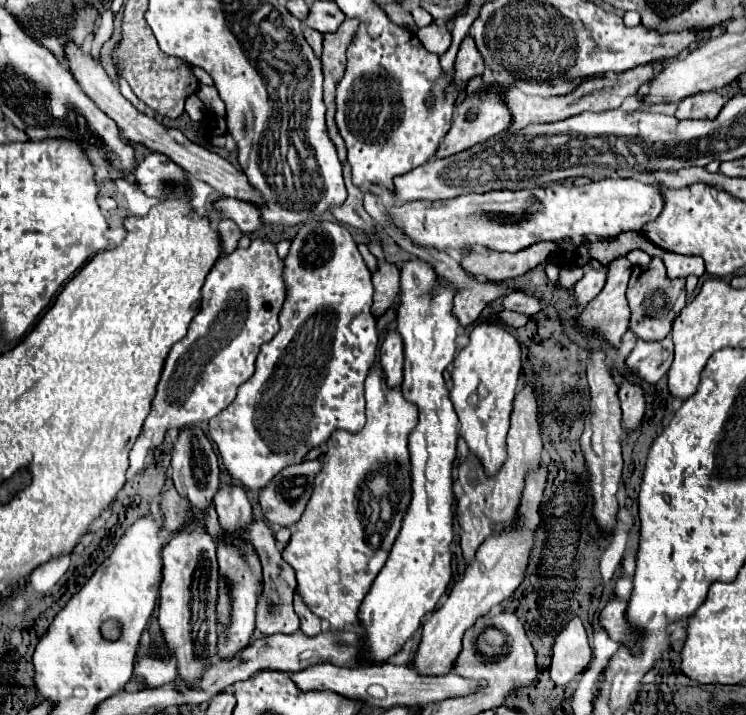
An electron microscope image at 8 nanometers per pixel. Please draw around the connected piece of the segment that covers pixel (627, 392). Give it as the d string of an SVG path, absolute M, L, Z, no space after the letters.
M624 380L620 384L620 402L622 402L622 420L626 430L634 430L646 410L646 396L640 384Z

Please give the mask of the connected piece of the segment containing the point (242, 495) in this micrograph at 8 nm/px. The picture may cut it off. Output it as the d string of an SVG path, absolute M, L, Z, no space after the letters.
M220 484L220 490L214 496L214 506L226 534L238 532L252 520L252 506L244 486Z

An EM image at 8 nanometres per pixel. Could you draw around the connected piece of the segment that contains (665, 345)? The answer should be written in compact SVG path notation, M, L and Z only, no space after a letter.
M670 336L656 342L638 340L636 348L630 352L626 360L626 366L640 380L646 380L648 384L656 384L670 370L672 358L674 358L674 348Z

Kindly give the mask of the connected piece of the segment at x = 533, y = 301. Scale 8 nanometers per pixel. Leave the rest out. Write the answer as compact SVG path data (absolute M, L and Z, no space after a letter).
M512 292L504 298L504 308L506 310L516 310L516 312L524 312L528 316L538 314L540 310L544 310L544 304L540 298L524 294L524 292Z

